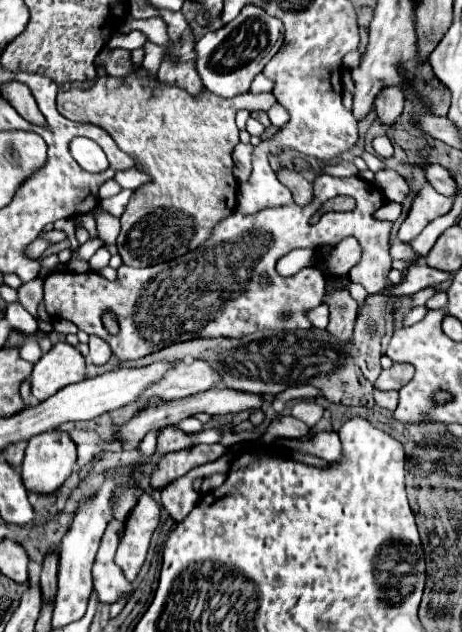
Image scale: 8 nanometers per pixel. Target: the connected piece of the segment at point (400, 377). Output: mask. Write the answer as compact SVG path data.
M394 364L390 370L382 370L382 374L378 376L374 388L376 390L400 390L404 384L410 382L412 374L414 374L412 366Z

